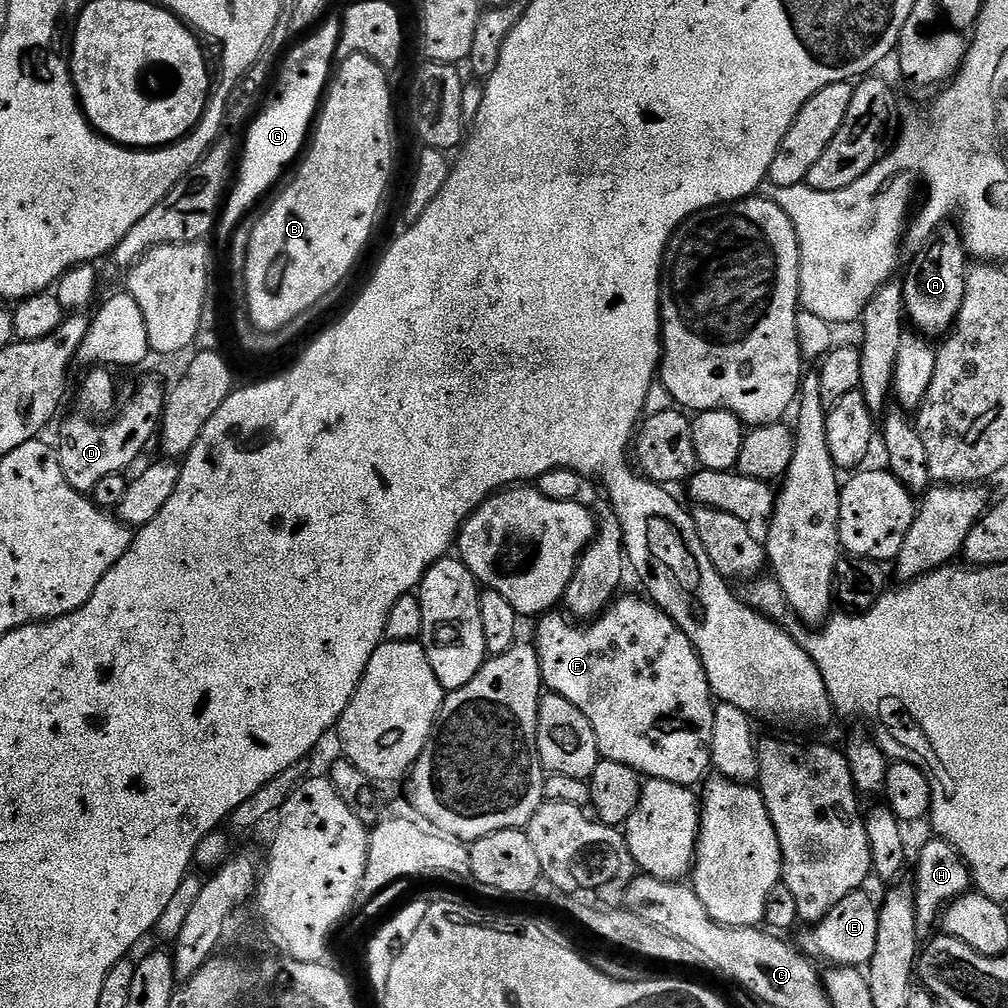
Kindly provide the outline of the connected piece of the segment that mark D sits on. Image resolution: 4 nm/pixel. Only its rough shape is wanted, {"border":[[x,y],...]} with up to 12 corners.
{"border":[[144,380],[113,424],[70,417],[62,474],[91,494],[153,443],[166,388]]}

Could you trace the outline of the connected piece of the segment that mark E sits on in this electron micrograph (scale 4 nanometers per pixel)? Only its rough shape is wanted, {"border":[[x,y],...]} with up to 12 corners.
{"border":[[846,894],[800,936],[799,951],[828,966],[871,965],[877,901]]}

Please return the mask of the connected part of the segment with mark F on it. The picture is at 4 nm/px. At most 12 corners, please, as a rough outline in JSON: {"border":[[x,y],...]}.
{"border":[[643,595],[539,617],[543,687],[603,759],[699,785],[716,704]]}

